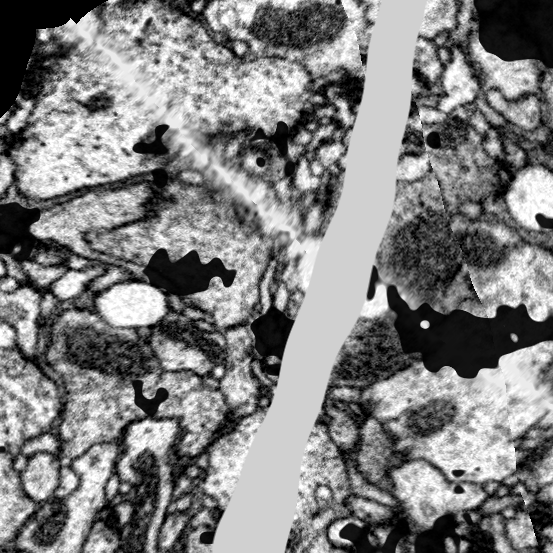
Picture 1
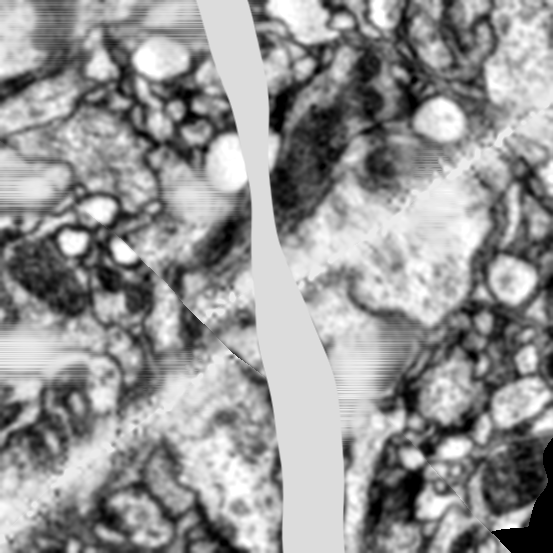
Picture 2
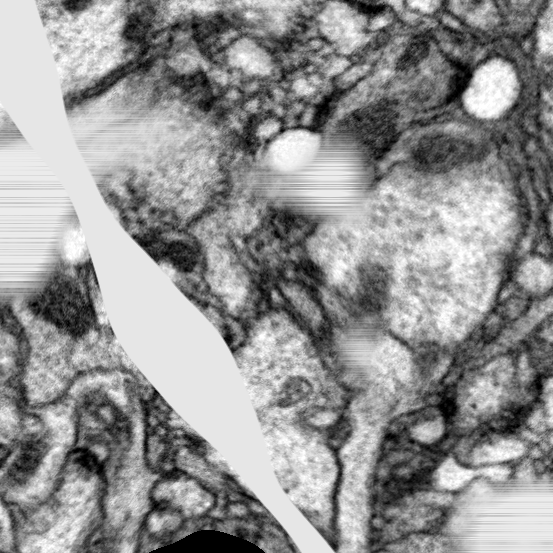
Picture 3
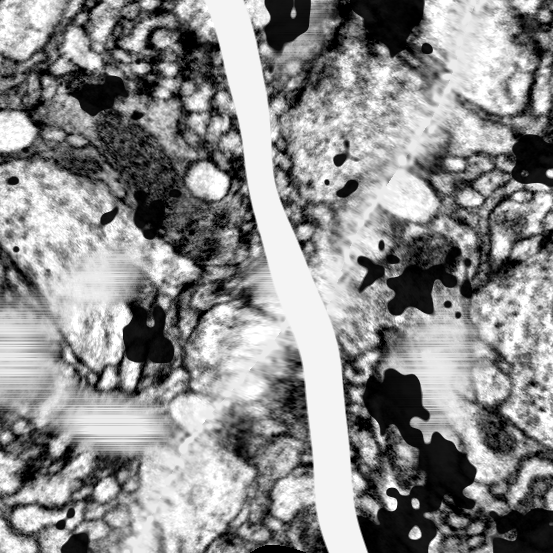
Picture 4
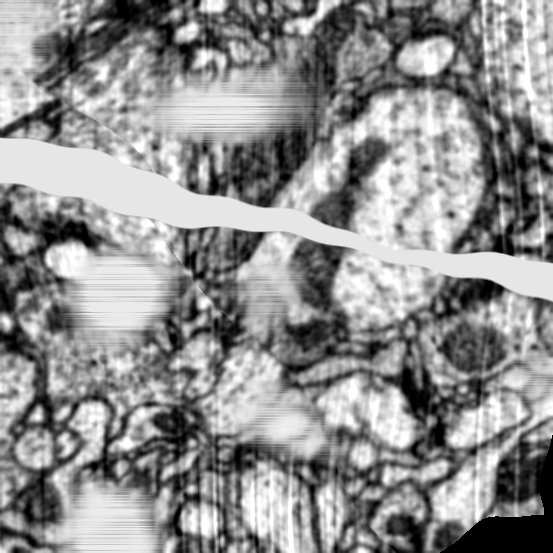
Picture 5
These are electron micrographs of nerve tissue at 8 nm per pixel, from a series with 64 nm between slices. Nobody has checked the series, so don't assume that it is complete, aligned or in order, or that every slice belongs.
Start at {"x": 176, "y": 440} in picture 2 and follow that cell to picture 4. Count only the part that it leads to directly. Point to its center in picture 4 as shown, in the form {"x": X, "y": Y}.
{"x": 231, "y": 358}

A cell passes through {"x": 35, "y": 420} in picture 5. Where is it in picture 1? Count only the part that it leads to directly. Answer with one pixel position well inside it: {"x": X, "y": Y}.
{"x": 43, "y": 444}

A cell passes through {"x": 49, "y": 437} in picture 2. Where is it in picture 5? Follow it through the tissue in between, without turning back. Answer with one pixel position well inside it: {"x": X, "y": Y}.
{"x": 120, "y": 469}

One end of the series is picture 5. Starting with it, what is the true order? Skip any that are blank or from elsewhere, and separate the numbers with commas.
5, 4, 1, 3, 2

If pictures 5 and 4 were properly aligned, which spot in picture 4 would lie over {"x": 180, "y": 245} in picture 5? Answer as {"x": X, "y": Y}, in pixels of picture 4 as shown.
{"x": 301, "y": 208}

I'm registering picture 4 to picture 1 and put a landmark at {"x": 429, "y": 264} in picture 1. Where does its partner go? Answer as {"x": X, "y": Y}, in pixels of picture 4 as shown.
{"x": 132, "y": 162}

